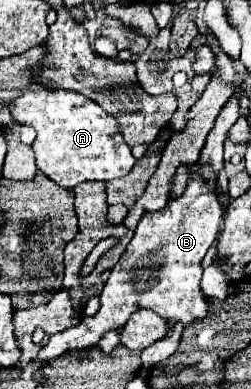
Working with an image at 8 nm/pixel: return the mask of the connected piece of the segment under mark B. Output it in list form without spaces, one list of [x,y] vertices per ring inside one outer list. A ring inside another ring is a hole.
[[[199,176],[189,180],[185,194],[173,200],[173,204],[167,204],[157,212],[145,212],[123,256],[111,268],[111,276],[99,296],[101,306],[97,314],[84,316],[77,326],[53,334],[37,358],[47,362],[67,350],[91,348],[105,332],[123,328],[129,316],[139,308],[155,310],[167,322],[167,336],[173,332],[175,324],[189,326],[193,320],[203,318],[207,314],[207,302],[199,288],[203,274],[201,260],[217,236],[221,218],[223,208],[219,206],[215,186]]]

